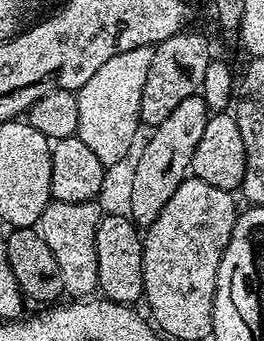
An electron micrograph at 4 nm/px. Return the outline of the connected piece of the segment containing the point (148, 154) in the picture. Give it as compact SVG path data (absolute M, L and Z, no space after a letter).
M200 94L190 95L170 111L161 121L161 125L155 127L153 137L145 145L143 155L135 168L130 218L134 219L138 226L150 226L176 191L177 185L183 183L187 177L193 153L205 133L205 125L208 124L210 116L211 112L203 97Z

